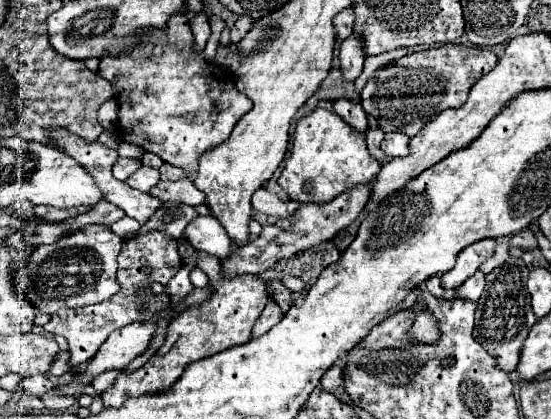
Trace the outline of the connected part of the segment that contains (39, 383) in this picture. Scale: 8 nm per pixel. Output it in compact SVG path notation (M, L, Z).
M36 375L36 377L28 377L28 379L22 379L20 387L26 391L26 393L32 393L36 397L42 397L46 391L50 391L54 385L52 381L46 377L46 375Z

